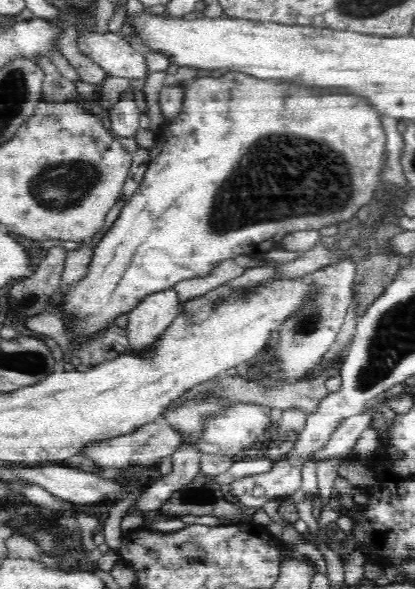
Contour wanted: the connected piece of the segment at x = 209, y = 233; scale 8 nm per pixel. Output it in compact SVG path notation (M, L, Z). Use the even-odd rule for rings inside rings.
M240 72L222 75L214 78L209 74L200 74L190 81L188 87L183 88L184 101L180 113L170 121L165 122L155 133L156 142L162 143L160 153L151 159L148 169L142 179L142 184L137 188L134 196L126 202L120 215L112 225L106 237L98 243L94 251L94 259L90 263L88 275L70 285L66 293L66 305L62 307L62 313L68 319L76 319L70 323L76 323L74 329L70 329L74 341L80 341L80 337L88 337L92 333L104 334L114 325L114 320L118 315L130 313L147 295L158 294L159 291L174 287L176 283L185 279L192 279L198 276L210 275L212 270L216 269L218 262L226 259L236 258L240 255L252 255L252 253L268 252L276 249L274 243L282 241L282 238L289 233L296 231L320 230L334 224L348 222L357 216L358 211L372 201L374 191L380 185L379 173L381 164L384 160L386 149L386 132L380 123L380 113L368 103L368 99L344 95L338 97L336 93L322 93L322 91L312 91L310 87L288 87L288 82L274 81L270 83L267 80L261 80L252 77L252 75L242 74ZM294 89L312 93L310 97L294 97Z

